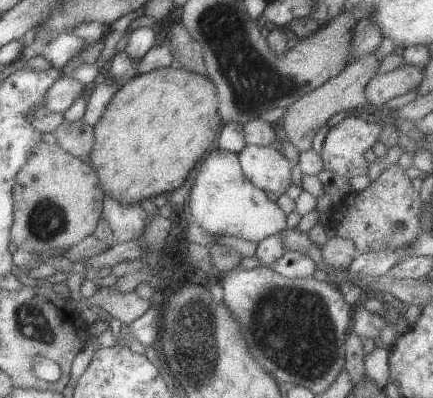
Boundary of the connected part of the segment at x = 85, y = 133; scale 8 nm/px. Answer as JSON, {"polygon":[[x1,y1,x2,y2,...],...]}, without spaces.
{"polygon":[[80,120,70,122,62,121,51,132,56,139,57,145,73,157,83,157,89,161,89,152,93,145,93,127]]}

